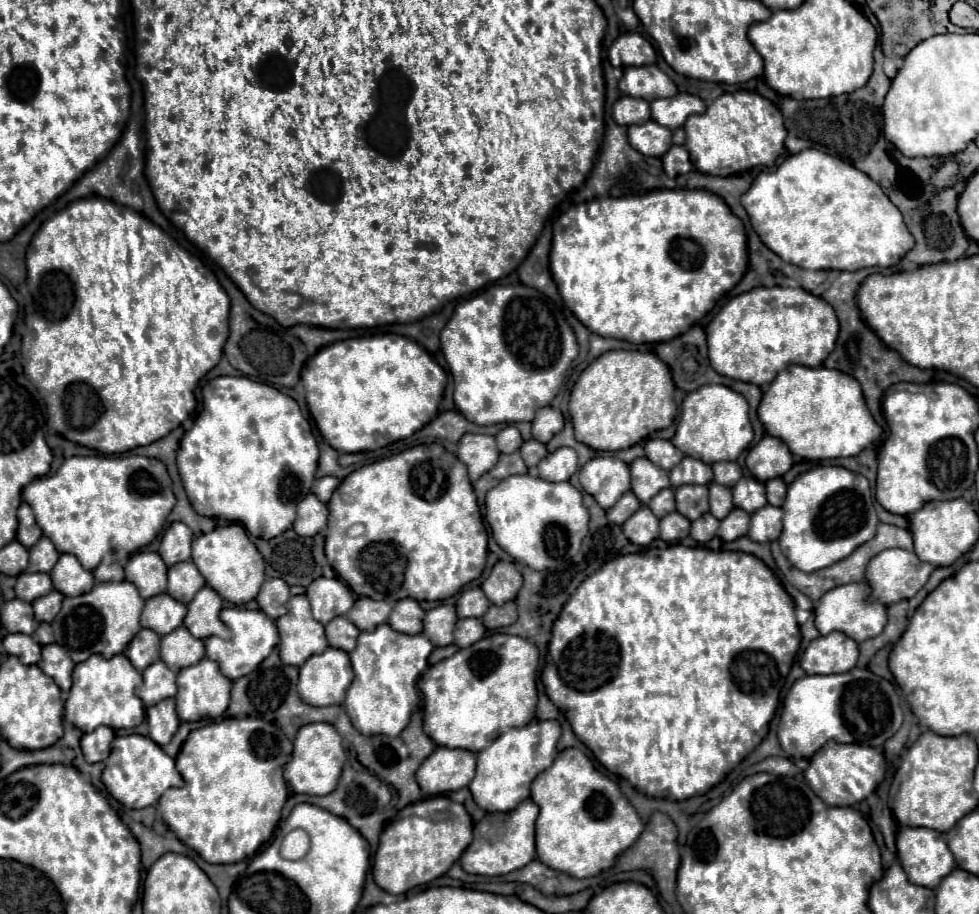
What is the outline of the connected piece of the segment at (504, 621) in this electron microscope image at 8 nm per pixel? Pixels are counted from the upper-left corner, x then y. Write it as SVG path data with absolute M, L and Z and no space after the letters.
M506 602L504 606L490 606L488 612L482 616L482 622L484 622L484 626L488 630L496 630L496 628L514 624L516 618L518 618L516 604L514 602Z

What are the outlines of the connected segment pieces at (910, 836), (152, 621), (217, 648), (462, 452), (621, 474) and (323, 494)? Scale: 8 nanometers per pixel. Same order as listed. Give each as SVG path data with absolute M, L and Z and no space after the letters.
M902 826L896 838L898 846L898 860L912 884L924 886L924 888L936 888L944 876L948 876L954 868L954 858L952 852L946 846L944 834L928 828L912 828L912 826Z
M158 594L156 598L146 600L146 606L140 616L140 624L142 628L156 630L156 634L164 636L176 630L178 626L182 626L184 610L186 606L182 602L168 598L168 594Z
M224 608L220 612L220 620L230 628L232 638L222 640L222 638L206 638L206 658L212 658L218 662L220 672L230 678L242 678L244 674L250 674L256 670L256 666L274 650L278 644L278 630L274 620L270 620L262 610L246 610L246 608Z
M464 434L458 442L456 456L460 458L460 462L466 464L470 482L476 482L480 476L490 472L492 466L496 466L500 452L496 448L494 436Z
M610 456L592 458L580 468L582 488L588 494L592 494L604 510L612 508L618 502L618 498L630 490L628 478L628 464Z
M324 476L324 478L318 478L318 480L316 480L312 492L320 498L320 502L326 504L326 502L330 500L332 492L338 488L338 484L340 484L338 478L334 478L334 476Z

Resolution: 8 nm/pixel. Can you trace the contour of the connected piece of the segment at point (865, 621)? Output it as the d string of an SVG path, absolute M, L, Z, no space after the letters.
M856 582L848 586L838 586L836 590L830 590L828 594L824 594L824 598L820 598L820 606L816 606L814 610L818 632L822 636L830 632L844 632L854 642L864 642L868 638L878 636L888 622L886 608L880 606L880 602L872 602L872 606L868 606L868 602L864 602L864 590L868 590L868 586L864 586L862 582Z

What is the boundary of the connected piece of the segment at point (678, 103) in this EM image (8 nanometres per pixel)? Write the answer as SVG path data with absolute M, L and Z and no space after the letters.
M676 94L672 98L658 98L650 104L652 120L668 126L670 130L682 128L686 118L692 114L702 114L706 110L704 100L694 94Z

